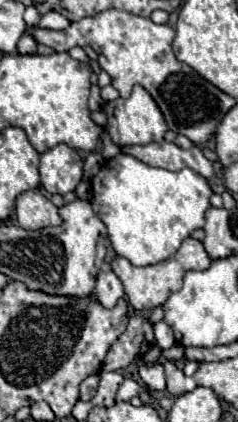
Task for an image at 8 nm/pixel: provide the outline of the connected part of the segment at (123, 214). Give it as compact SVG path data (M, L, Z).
M119 153L117 157L105 161L101 171L93 177L91 189L93 189L91 207L105 223L115 253L129 259L133 265L153 265L173 257L181 241L187 239L195 229L203 227L205 211L211 207L209 199L213 195L207 179L193 169L167 171L167 169L145 165L127 153Z

